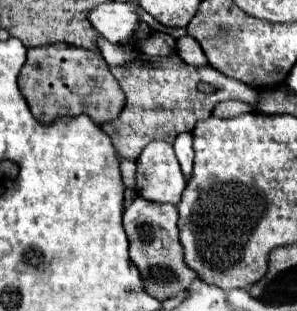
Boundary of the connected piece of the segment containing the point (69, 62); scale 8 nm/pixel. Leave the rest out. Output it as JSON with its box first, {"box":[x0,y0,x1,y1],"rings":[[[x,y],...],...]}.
{"box":[19,43,125,125],"rings":[[[67,43],[29,49],[27,61],[19,73],[19,89],[27,97],[31,113],[41,123],[51,123],[61,115],[71,117],[87,113],[97,125],[103,125],[105,121],[115,119],[125,105],[123,91],[101,53]]]}

